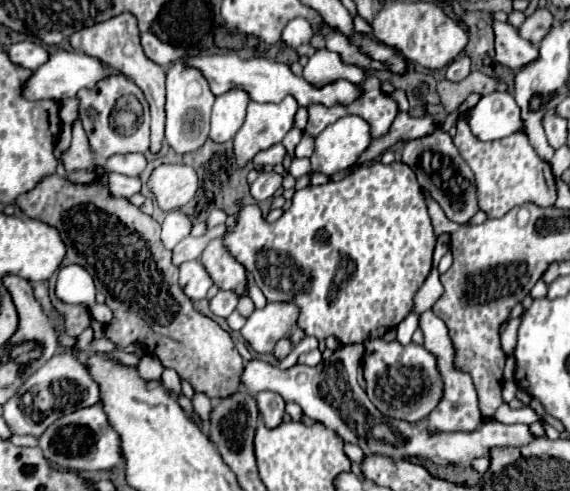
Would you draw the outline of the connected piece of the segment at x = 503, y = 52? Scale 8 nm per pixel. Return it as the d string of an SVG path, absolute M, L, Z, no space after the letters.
M495 20L493 28L495 28L495 52L497 52L495 58L499 64L511 70L521 70L521 66L527 66L529 62L537 60L537 46L521 38L517 28L499 20Z

